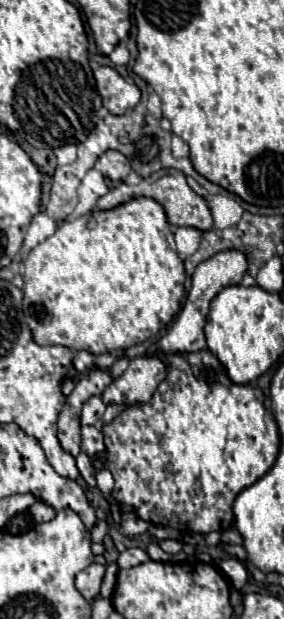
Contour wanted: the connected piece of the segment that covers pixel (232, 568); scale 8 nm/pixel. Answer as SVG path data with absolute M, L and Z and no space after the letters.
M230 561L228 565L218 565L218 567L228 575L228 579L230 579L232 585L234 585L234 589L242 589L242 585L244 585L246 579L248 579L244 565L240 565L238 561Z

